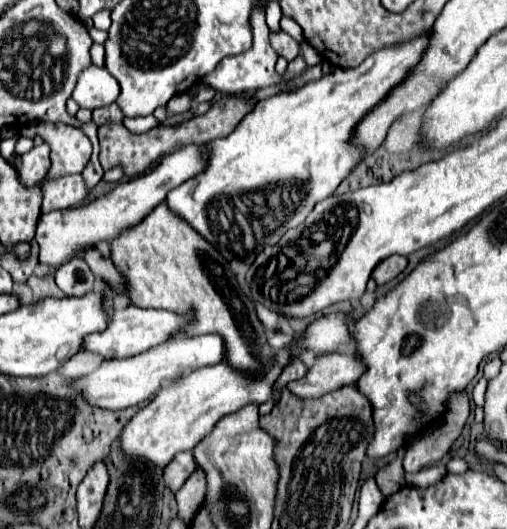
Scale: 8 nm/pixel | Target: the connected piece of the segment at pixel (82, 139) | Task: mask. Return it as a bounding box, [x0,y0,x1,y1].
[23,121,88,180]

